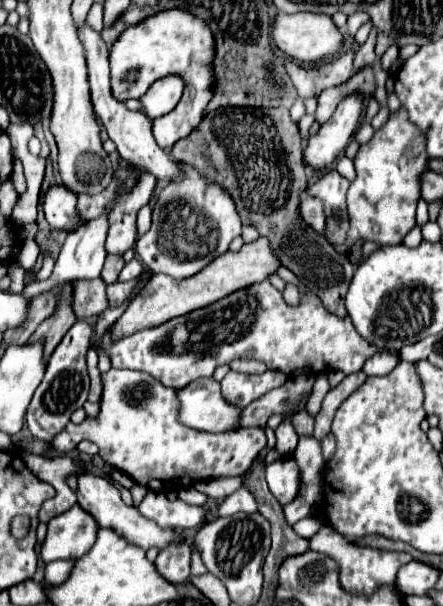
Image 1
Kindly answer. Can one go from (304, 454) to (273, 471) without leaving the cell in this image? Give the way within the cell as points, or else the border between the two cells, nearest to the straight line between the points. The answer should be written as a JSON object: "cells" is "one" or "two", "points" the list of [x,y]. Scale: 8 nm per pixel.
{"cells":"two","points":[[284,508],[286,504],[290,504],[296,498],[301,486],[300,471],[292,454]]}

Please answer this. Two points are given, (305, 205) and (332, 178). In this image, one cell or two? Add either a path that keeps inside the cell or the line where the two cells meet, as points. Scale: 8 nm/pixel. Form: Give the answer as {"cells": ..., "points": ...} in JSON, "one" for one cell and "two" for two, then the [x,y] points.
{"cells":"two","points":[[306,192],[307,195],[318,197],[324,203],[327,218],[328,235]]}

